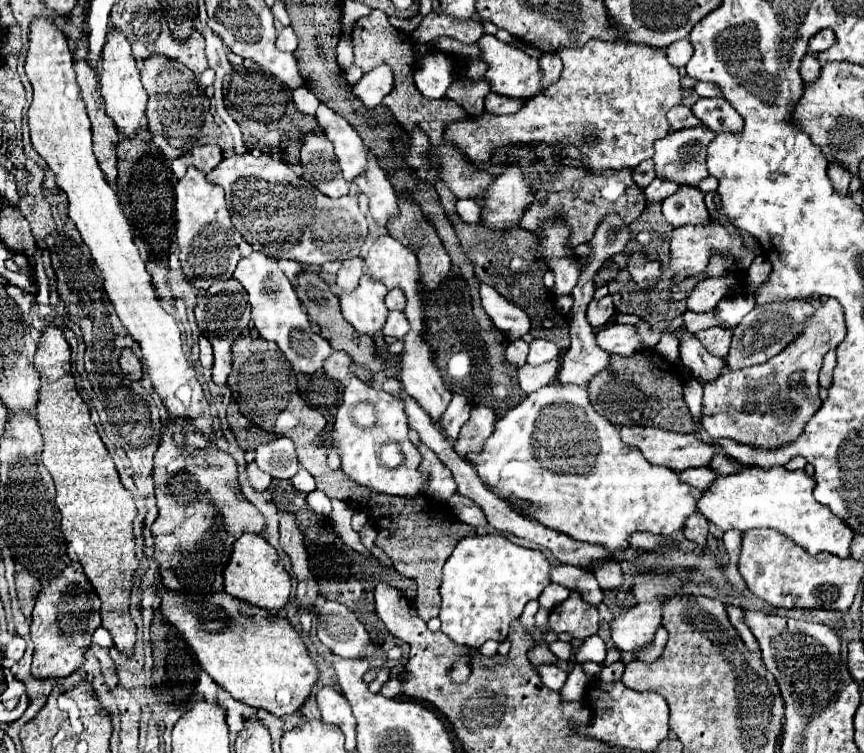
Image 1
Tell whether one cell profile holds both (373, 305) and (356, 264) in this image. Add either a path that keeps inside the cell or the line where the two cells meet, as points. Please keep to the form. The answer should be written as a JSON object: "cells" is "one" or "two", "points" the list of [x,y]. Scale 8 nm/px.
{"cells":"two","points":[[337,295],[352,293],[354,291],[354,288],[357,288],[359,286],[360,280],[363,278],[364,274]]}

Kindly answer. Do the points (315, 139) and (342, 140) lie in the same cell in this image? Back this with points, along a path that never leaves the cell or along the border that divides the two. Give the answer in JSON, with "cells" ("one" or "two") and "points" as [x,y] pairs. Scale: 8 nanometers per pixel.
{"cells":"two","points":[[315,123],[321,124],[324,127],[329,141],[333,142],[335,155],[338,157],[343,177],[351,183]]}

